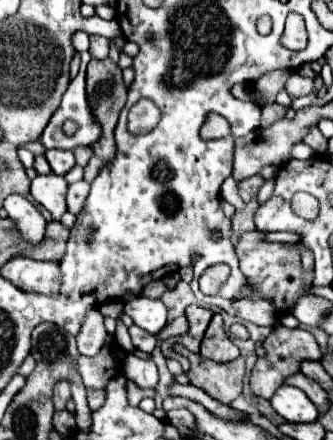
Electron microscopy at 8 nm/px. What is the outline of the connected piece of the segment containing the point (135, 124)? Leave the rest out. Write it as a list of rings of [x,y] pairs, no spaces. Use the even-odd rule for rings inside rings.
[[[139,101],[129,111],[127,127],[131,133],[149,133],[161,117],[153,101]]]

